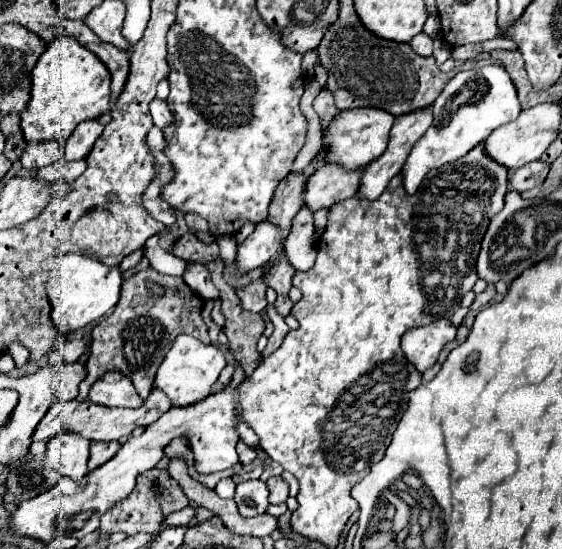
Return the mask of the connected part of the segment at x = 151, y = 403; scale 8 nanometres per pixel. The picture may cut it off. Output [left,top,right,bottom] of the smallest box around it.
[32,388,170,442]

